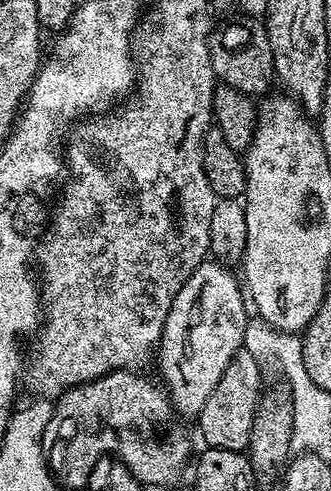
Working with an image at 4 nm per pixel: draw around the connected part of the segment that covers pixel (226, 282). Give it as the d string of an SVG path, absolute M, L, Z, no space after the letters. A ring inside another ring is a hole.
M217 260L199 264L187 284L179 288L179 296L175 296L171 312L167 312L167 324L161 333L159 378L169 392L174 410L185 420L196 419L203 404L207 404L207 396L215 392L219 376L227 372L227 364L245 345L247 298L238 275L236 278L228 269L232 270Z

